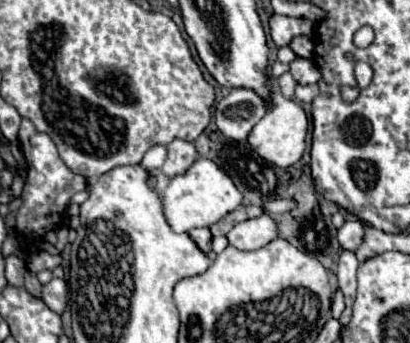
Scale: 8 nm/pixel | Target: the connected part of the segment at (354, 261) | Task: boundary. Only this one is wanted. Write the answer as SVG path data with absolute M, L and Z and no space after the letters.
M343 251L339 257L339 267L337 267L337 279L339 279L339 287L345 295L345 311L341 315L341 325L345 327L349 323L349 315L351 315L351 305L355 301L355 291L357 291L357 267L359 267L359 259L355 257L353 251Z

